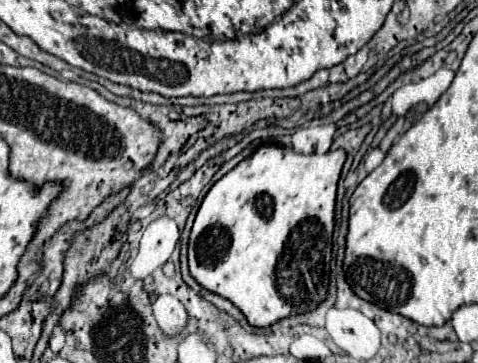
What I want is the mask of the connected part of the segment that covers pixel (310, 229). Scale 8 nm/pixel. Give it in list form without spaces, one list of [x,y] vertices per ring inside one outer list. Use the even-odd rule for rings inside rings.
[[[263,144],[219,178],[203,198],[189,236],[191,276],[207,290],[231,300],[251,326],[271,326],[291,314],[317,308],[327,296],[335,192],[345,150],[297,154],[287,146]]]

